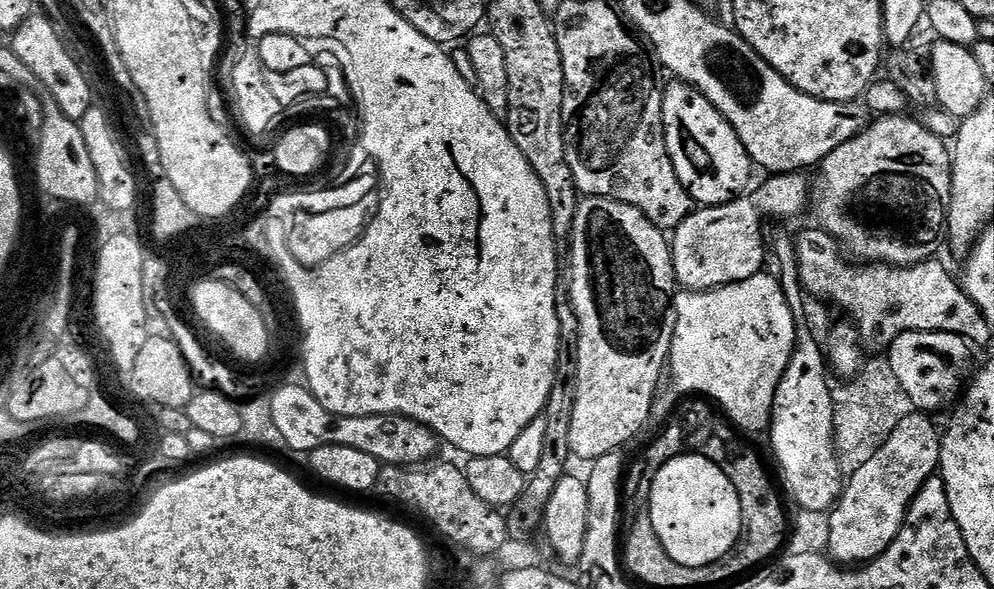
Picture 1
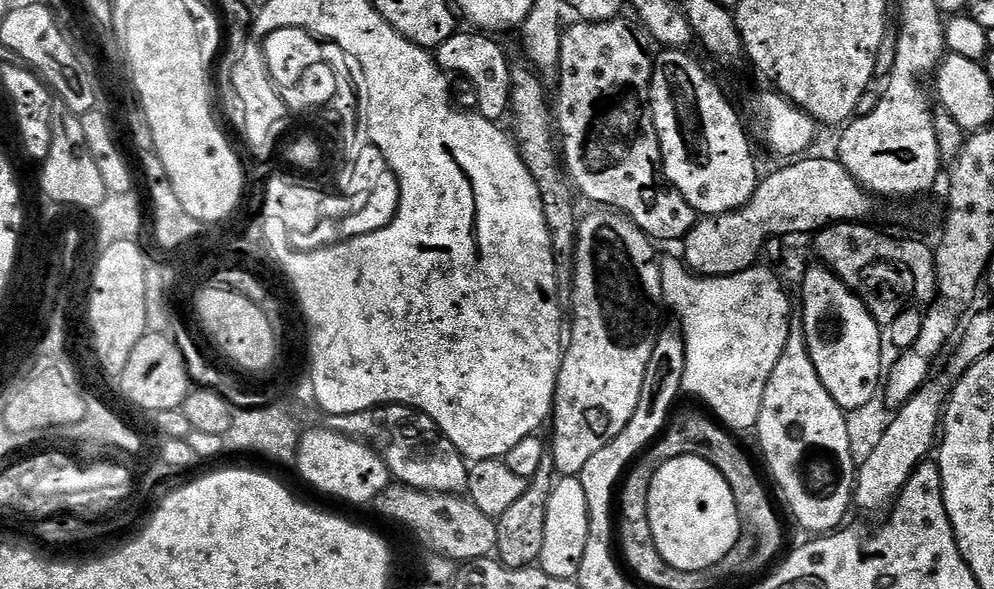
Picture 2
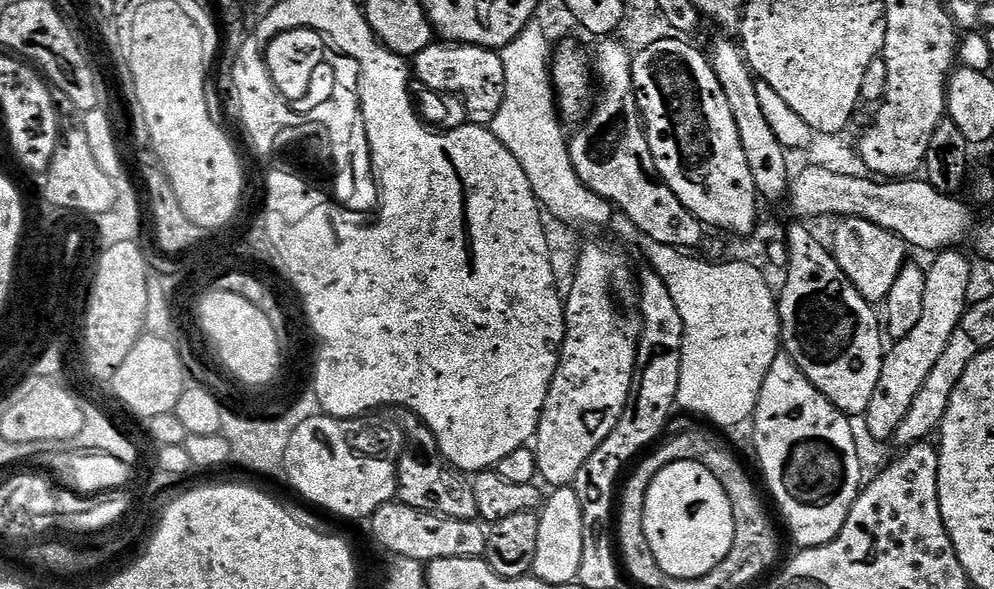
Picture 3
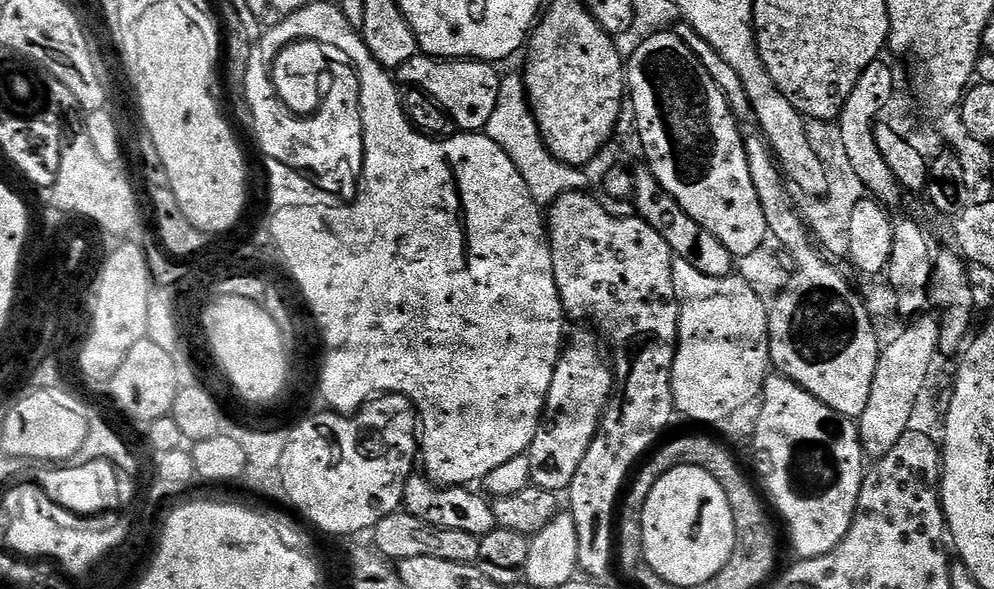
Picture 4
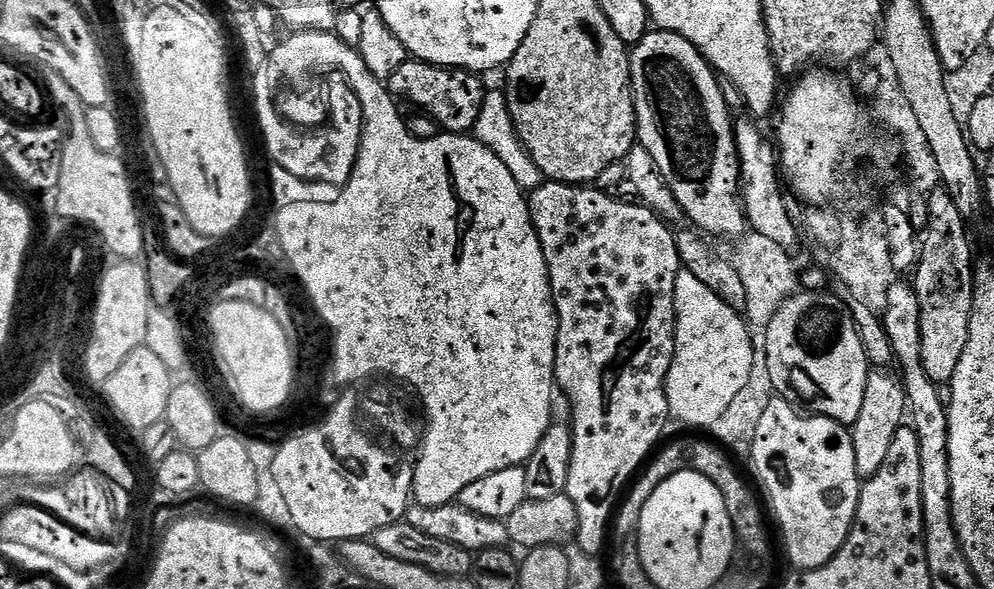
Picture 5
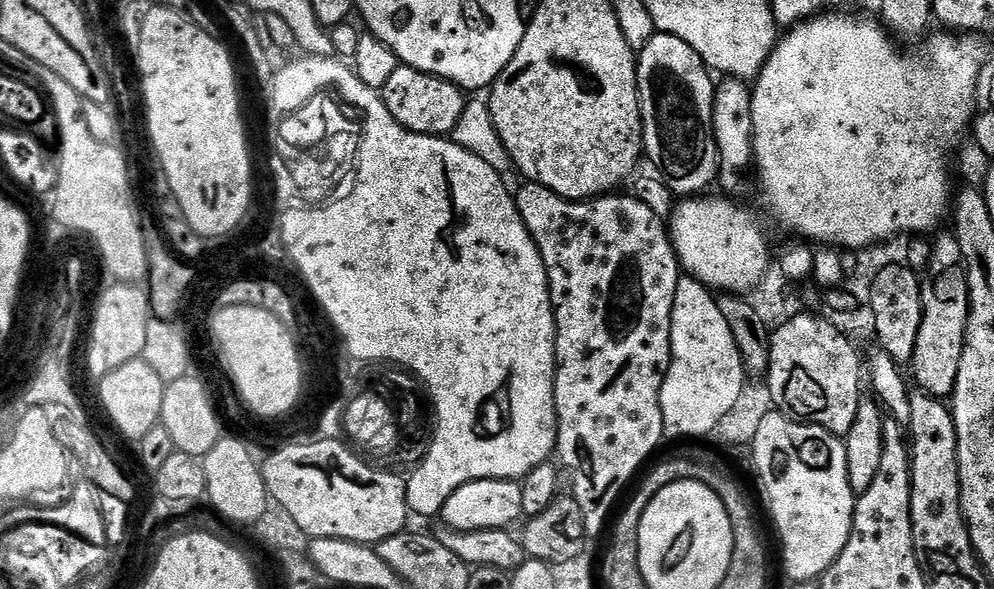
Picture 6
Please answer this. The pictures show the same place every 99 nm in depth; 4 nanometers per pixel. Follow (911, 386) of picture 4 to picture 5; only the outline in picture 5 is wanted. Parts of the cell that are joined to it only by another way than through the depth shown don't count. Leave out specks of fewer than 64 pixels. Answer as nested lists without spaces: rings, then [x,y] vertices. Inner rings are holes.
[[[877,367],[869,371],[866,378],[866,394],[862,398],[862,410],[858,422],[850,426],[854,442],[854,466],[862,478],[878,474],[882,462],[886,462],[886,453],[890,451],[890,442],[894,434],[902,427],[908,410],[908,396],[904,392],[903,379],[887,367]]]

